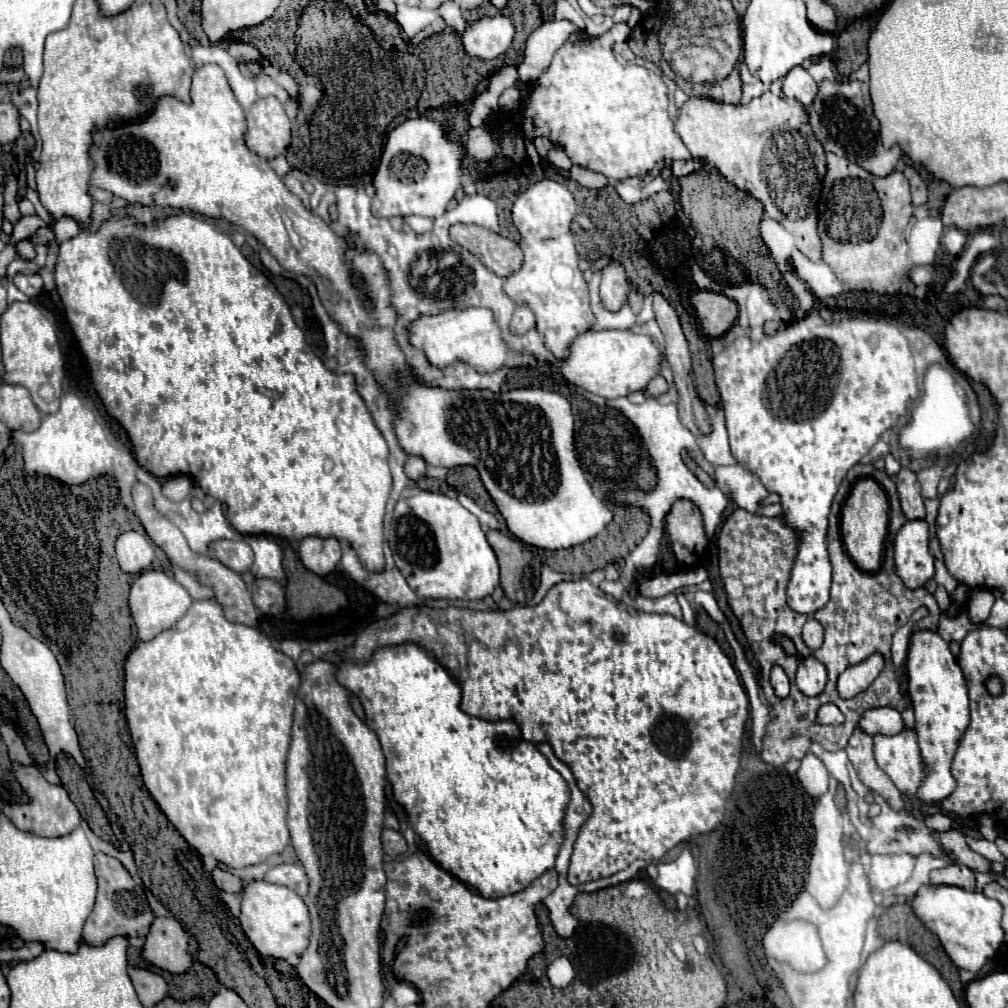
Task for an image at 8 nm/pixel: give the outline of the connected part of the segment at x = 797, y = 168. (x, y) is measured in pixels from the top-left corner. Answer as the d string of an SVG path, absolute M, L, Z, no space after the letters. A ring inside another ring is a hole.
M770 91L748 105L690 99L680 109L676 129L694 157L714 165L728 183L754 195L764 205L764 211L794 235L796 247L810 261L820 259L822 243L816 231L818 215L814 201L826 173L826 159L822 145L818 145L810 125L806 125L806 107L788 105Z

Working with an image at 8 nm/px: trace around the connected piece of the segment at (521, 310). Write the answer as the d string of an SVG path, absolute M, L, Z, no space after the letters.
M518 305L512 315L512 321L510 321L510 333L524 335L532 327L534 327L534 313L526 305Z

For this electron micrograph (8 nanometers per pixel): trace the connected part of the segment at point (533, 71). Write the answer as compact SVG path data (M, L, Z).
M546 21L540 27L536 27L528 41L524 51L524 61L518 65L520 81L534 83L550 65L552 55L570 41L572 35L582 35L584 31L576 27L572 21Z

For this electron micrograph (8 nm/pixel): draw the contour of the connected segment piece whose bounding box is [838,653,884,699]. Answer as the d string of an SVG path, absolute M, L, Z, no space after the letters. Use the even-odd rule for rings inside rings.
M872 653L866 661L848 667L840 677L838 677L838 695L842 699L852 699L860 691L864 691L882 671L882 667L874 667L874 663L884 663L884 657L880 653Z

